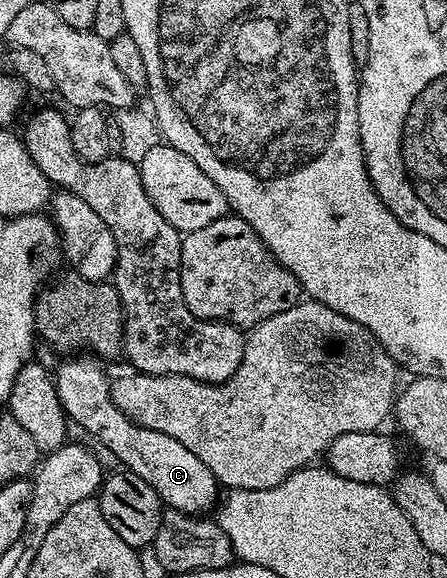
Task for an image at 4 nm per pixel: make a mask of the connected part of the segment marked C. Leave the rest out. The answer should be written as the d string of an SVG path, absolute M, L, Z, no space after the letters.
M70 356L62 360L58 371L53 371L54 387L67 419L73 425L75 422L83 426L108 453L115 454L122 461L125 469L152 484L169 509L178 510L181 514L209 515L209 510L213 511L219 505L220 483L216 476L212 476L208 464L199 460L196 452L188 452L180 440L172 440L172 436L164 436L164 432L139 426L124 416L110 395L111 379L106 378L105 372L97 364L90 356Z

